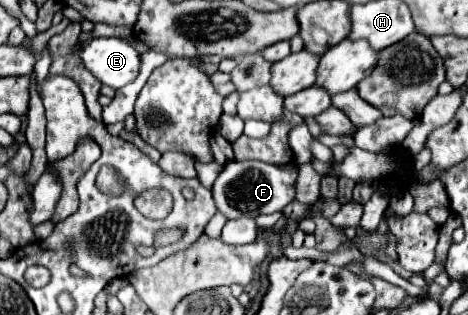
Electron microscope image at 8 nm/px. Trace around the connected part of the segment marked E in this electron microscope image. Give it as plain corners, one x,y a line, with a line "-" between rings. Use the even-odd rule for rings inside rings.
97,37
81,51
87,69
113,89
133,83
139,75
141,55
133,43
119,37

